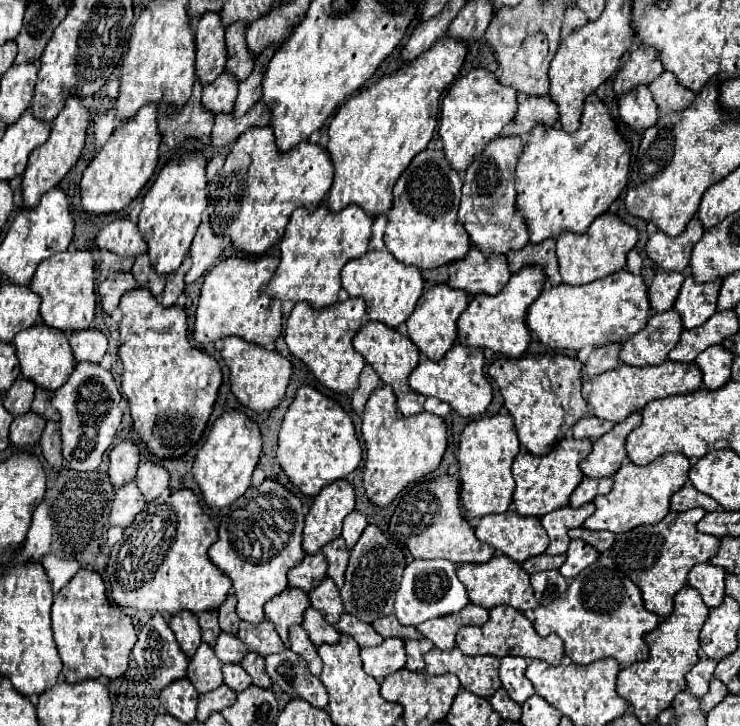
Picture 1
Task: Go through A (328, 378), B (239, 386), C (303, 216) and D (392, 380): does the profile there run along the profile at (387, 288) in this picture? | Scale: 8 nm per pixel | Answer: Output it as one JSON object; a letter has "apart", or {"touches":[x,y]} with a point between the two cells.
{"A":{"touches":[363,304]},"B":"apart","C":{"touches":[346,263]},"D":{"touches":[381,324]}}

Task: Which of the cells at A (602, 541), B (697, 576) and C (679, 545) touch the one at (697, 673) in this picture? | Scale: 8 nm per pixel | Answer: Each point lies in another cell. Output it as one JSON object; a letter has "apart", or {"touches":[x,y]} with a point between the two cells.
{"A":"apart","B":"apart","C":"apart"}

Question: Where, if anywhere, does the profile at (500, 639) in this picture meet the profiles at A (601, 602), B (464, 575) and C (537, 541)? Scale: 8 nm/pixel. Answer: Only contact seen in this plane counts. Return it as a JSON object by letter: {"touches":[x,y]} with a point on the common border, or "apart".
{"A":{"touches":[549,636]},"B":{"touches":[507,605]},"C":"apart"}

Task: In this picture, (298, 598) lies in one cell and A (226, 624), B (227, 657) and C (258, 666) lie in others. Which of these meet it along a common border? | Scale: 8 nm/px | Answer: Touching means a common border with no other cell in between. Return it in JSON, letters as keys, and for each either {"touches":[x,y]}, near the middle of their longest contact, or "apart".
{"A":"apart","B":"apart","C":"apart"}

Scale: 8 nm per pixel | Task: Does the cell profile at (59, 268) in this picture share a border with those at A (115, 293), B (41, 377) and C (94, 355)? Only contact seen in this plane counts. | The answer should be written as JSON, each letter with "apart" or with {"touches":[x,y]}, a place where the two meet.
{"A":{"touches":[96,292]},"B":{"touches":[52,328]},"C":{"touches":[79,330]}}

